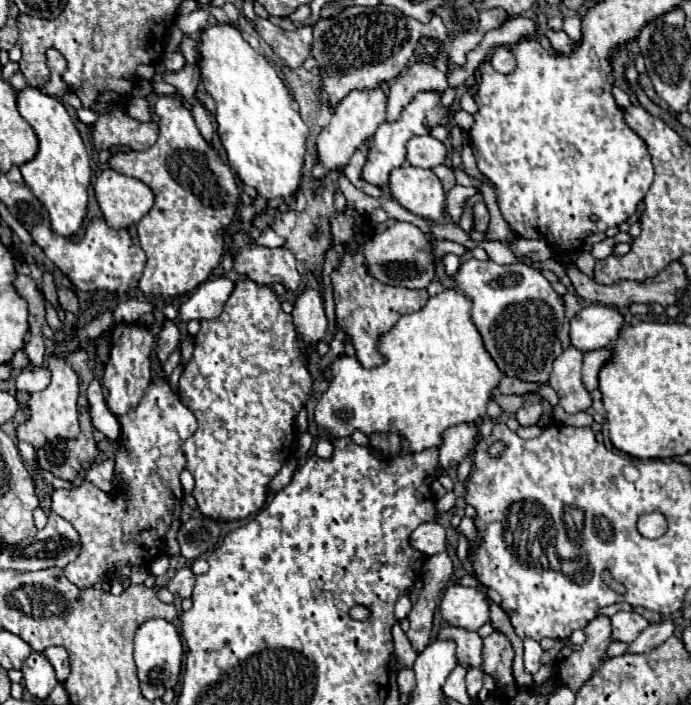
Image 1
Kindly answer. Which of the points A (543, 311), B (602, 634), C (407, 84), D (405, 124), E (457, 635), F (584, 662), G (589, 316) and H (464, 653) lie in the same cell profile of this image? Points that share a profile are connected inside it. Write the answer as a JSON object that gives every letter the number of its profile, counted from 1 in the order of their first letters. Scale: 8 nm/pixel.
{"A":1,"B":2,"C":3,"D":4,"E":5,"F":2,"G":6,"H":5}

